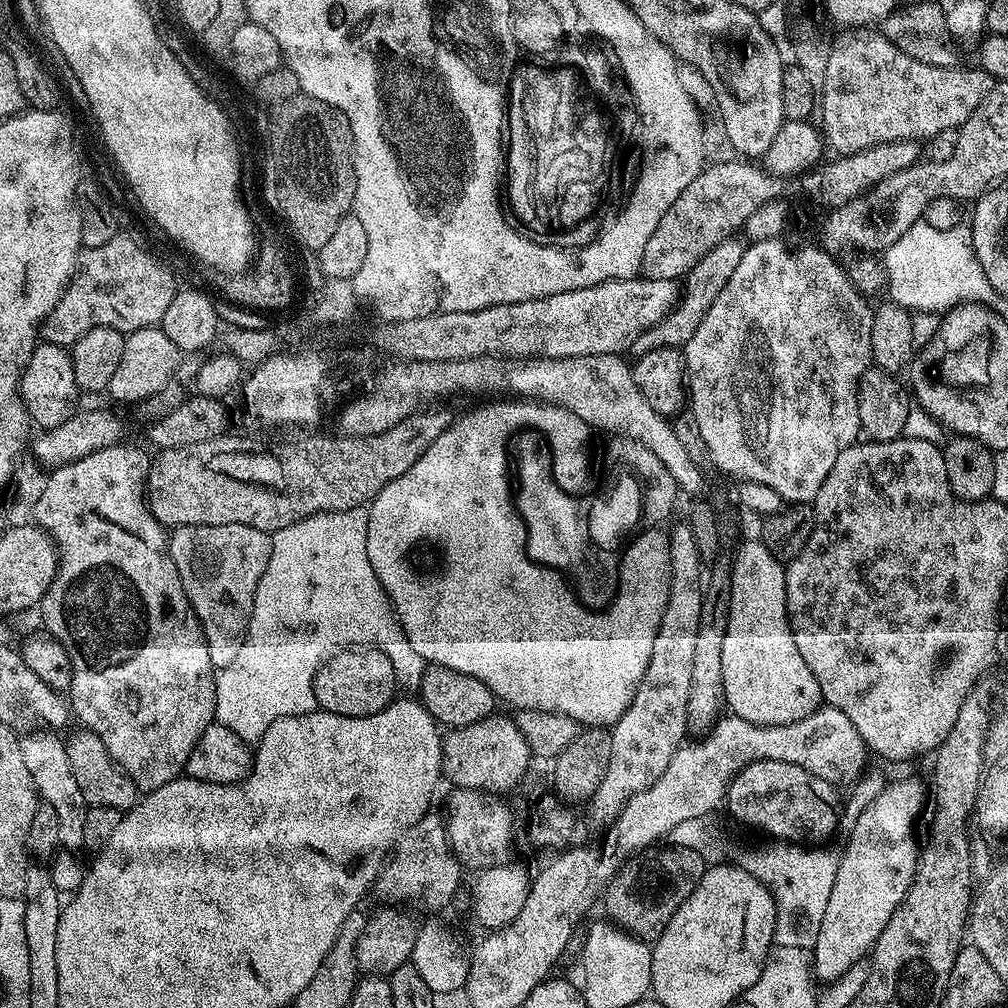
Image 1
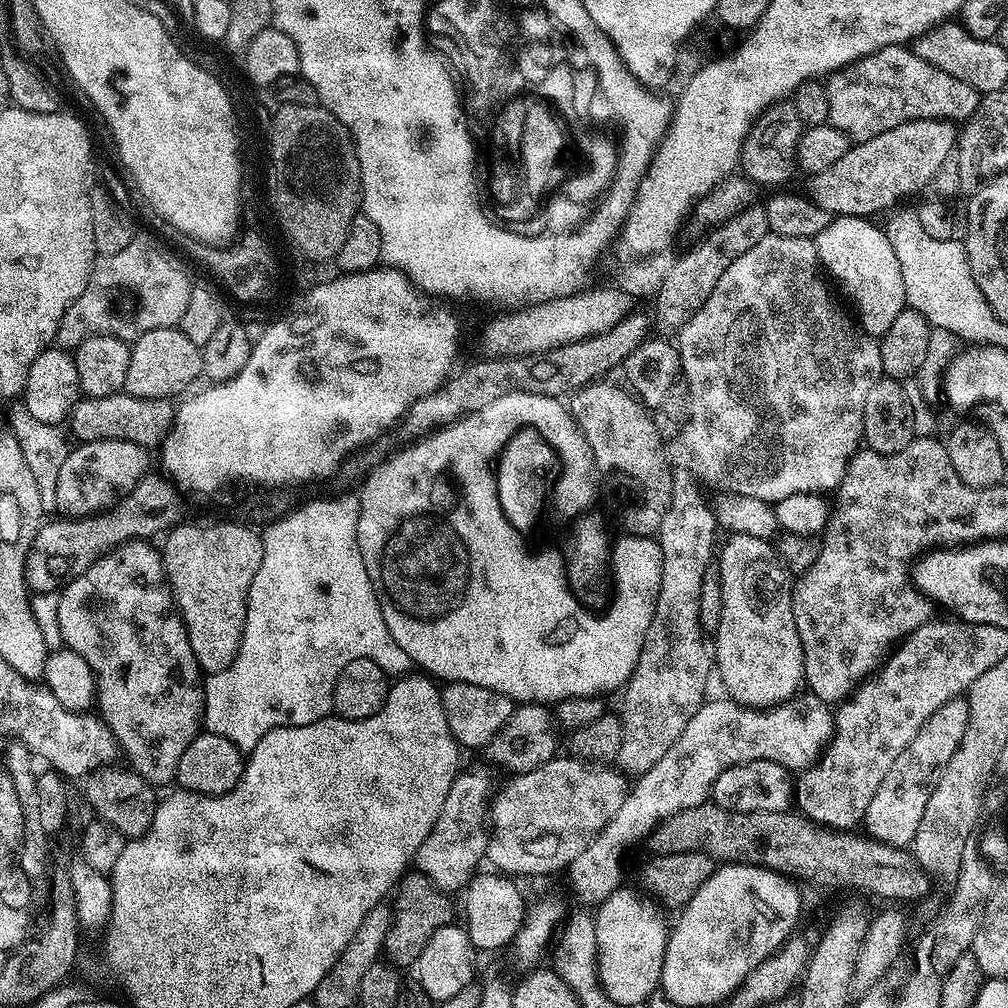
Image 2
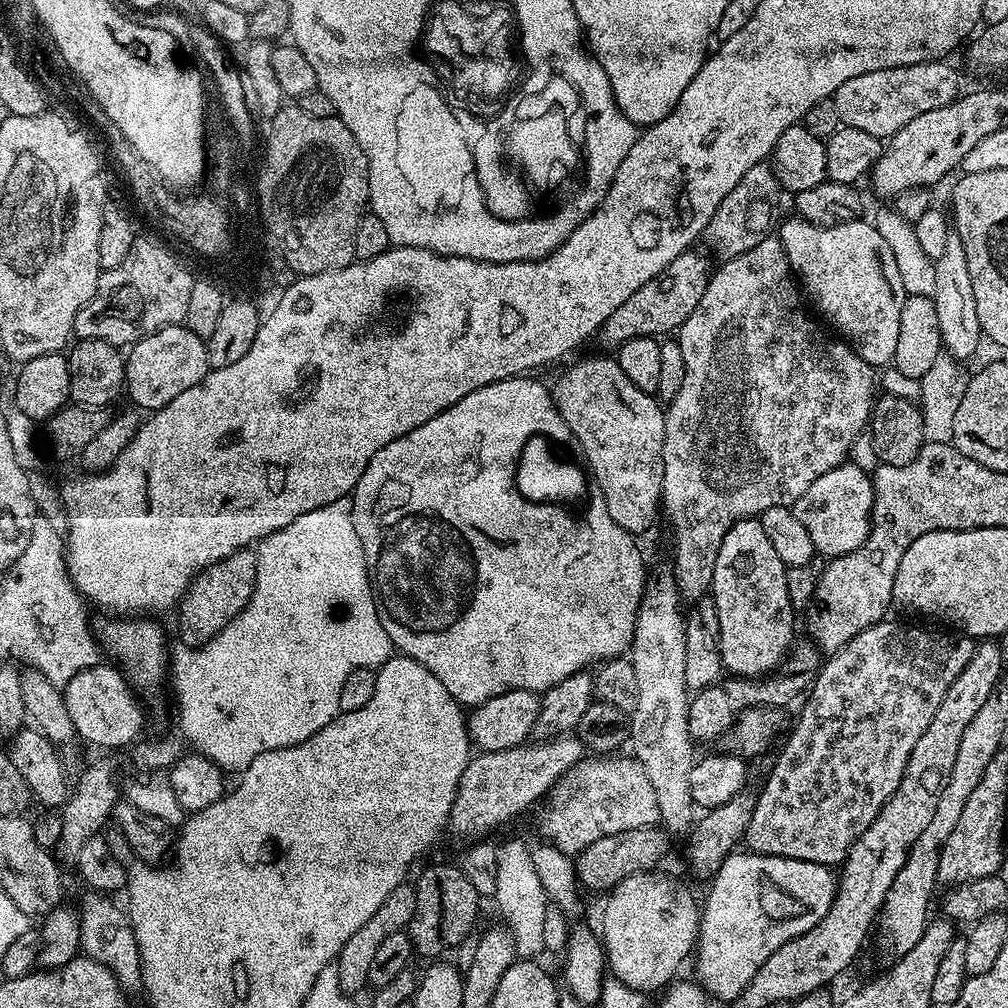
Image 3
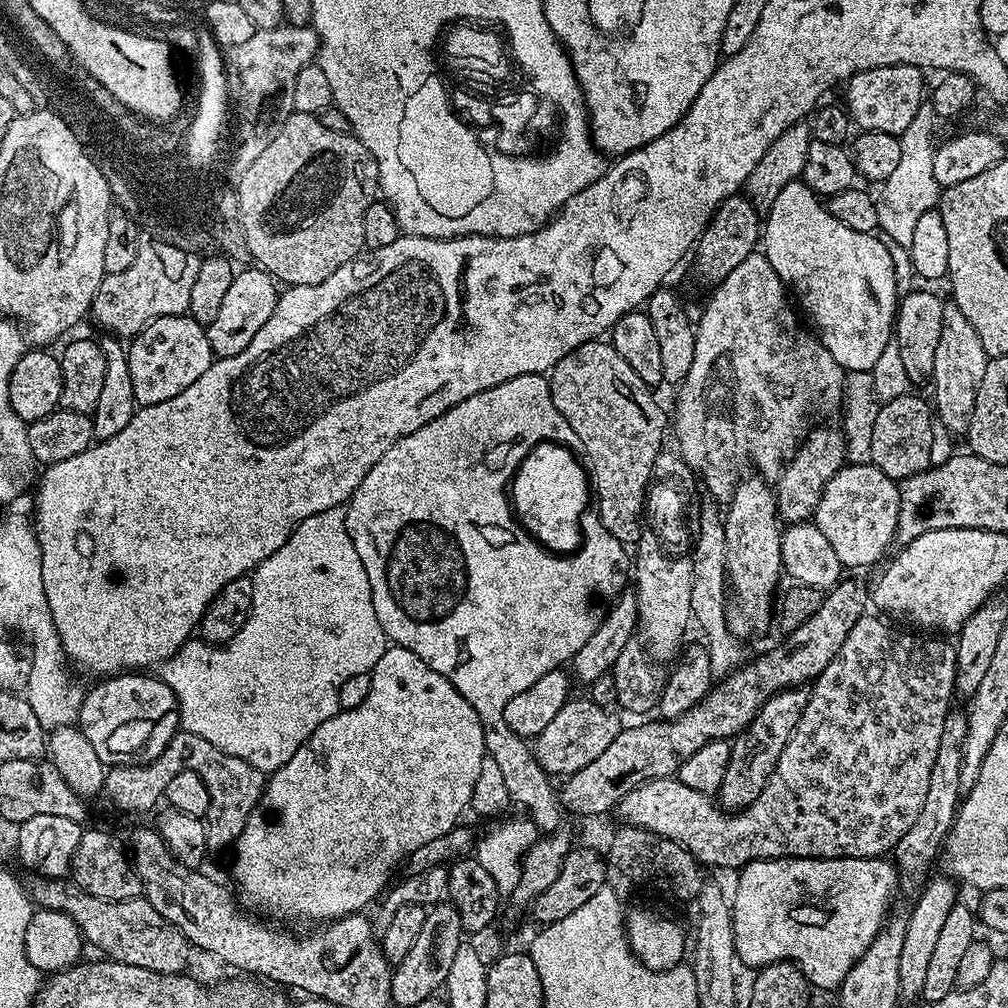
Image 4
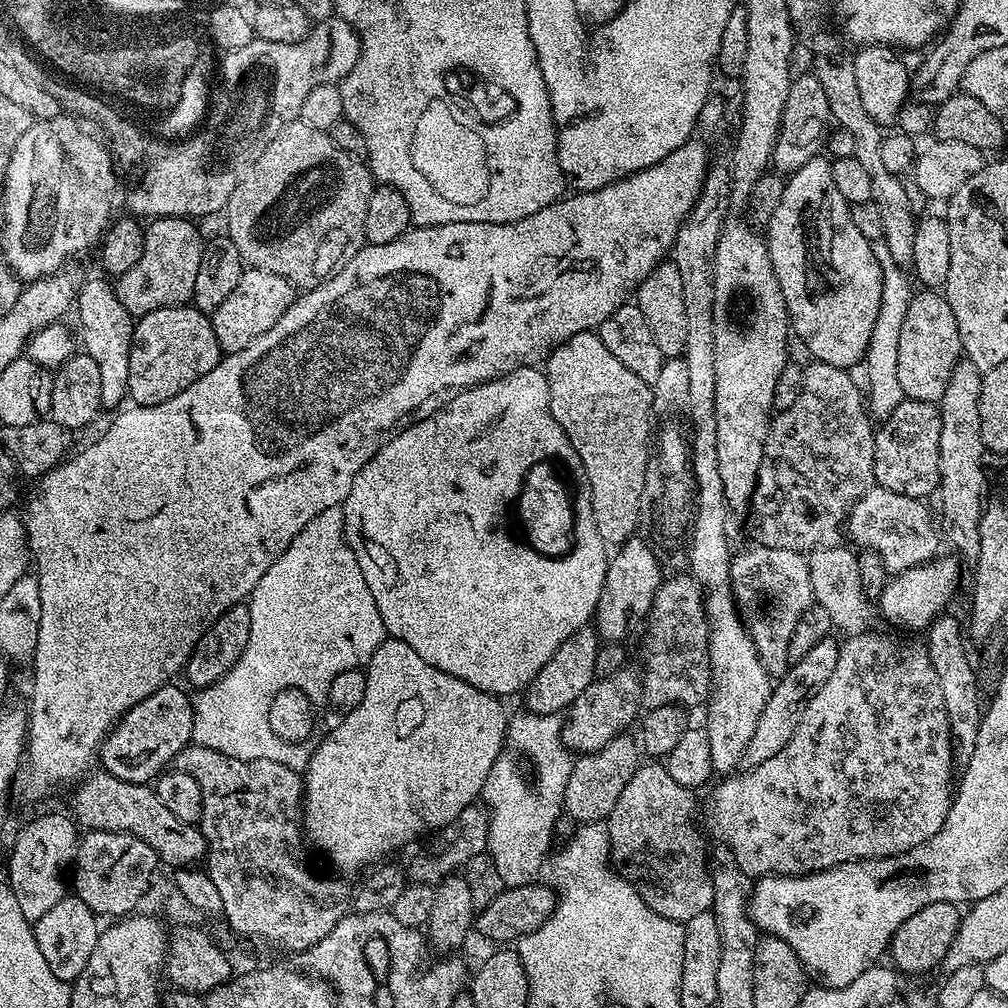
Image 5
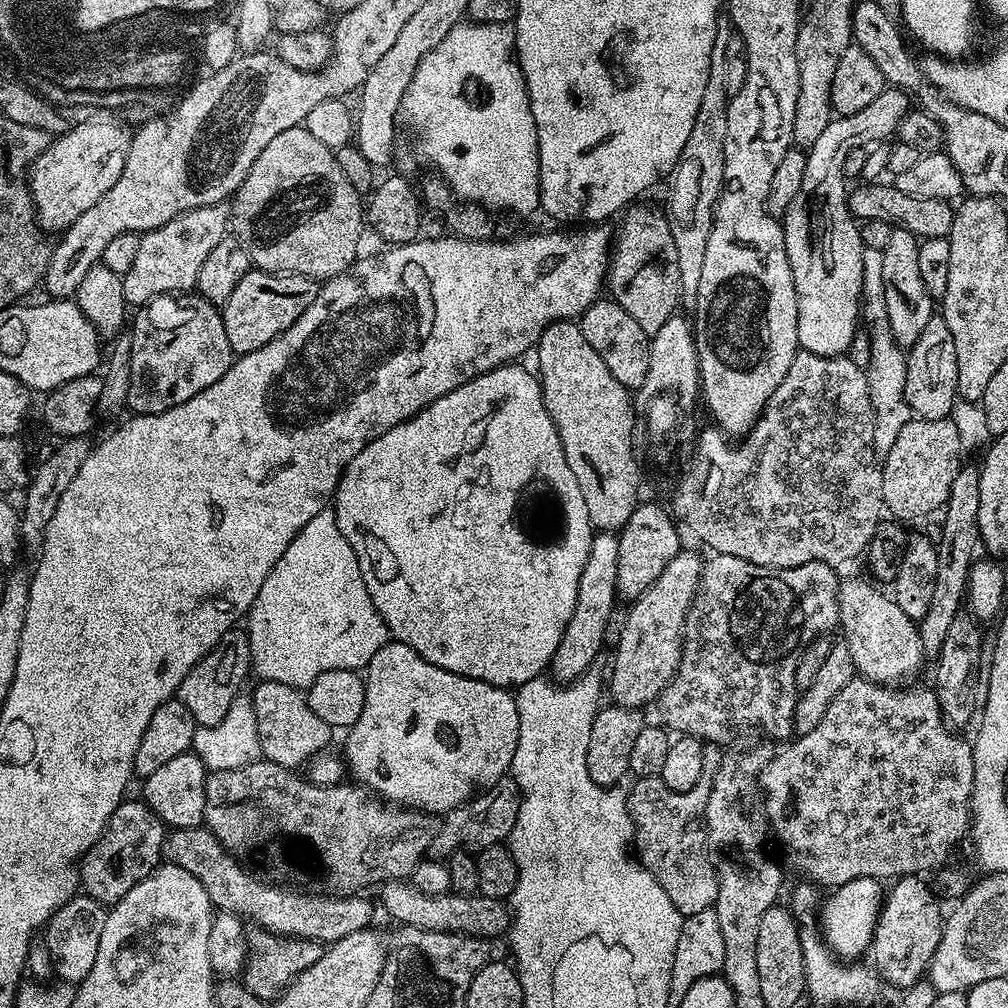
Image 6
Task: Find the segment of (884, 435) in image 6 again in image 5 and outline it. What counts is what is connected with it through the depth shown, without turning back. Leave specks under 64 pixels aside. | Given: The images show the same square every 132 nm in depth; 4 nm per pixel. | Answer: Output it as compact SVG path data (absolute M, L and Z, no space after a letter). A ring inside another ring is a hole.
M884 239L872 241L872 253L874 258L878 258L882 270L882 302L878 306L878 322L874 322L874 334L866 357L870 366L866 407L873 421L882 422L890 418L890 414L894 414L905 399L902 385L898 383L898 333L902 330L902 318L906 318L906 306L913 298L914 287L909 273L901 264L894 262L894 254L890 254L890 246L886 246Z

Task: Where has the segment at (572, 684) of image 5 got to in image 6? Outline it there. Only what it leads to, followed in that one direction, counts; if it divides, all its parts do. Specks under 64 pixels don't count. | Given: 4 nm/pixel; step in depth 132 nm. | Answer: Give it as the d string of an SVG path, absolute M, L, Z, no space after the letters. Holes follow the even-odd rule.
M597 531L592 537L590 554L586 554L586 566L582 566L582 578L578 578L578 602L574 606L574 614L570 614L566 634L562 634L562 642L558 642L558 650L554 650L550 665L550 676L555 683L570 684L579 676L586 675L593 667L600 648L605 647L606 622L610 622L610 614L618 608L619 541L616 532Z

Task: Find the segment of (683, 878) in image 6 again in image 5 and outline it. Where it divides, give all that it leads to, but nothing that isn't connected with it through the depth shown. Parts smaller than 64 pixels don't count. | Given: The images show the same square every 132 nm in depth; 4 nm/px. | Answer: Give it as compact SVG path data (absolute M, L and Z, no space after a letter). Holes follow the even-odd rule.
M644 762L639 765L606 819L611 848L610 860L620 875L641 895L650 910L684 926L688 920L709 911L714 898L712 868L708 864L708 852L704 849L705 833L702 828L700 833L700 828L696 825L697 793L686 786L678 786L678 782L670 778L663 763L648 763L652 764Z

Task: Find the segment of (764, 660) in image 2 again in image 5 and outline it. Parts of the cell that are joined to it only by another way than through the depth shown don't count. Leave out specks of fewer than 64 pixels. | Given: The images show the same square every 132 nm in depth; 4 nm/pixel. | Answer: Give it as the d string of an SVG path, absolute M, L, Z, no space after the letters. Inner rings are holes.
M729 223L718 238L718 246L714 254L714 266L712 277L714 278L714 378L716 379L716 417L718 418L718 475L722 478L722 490L726 494L726 502L733 513L749 511L752 503L752 495L756 490L756 483L762 466L762 450L766 446L766 434L772 424L774 405L776 403L776 387L782 378L785 368L789 367L788 360L788 336L790 340L790 321L788 319L788 307L782 298L782 290L778 286L778 278L774 274L774 266L770 262L768 253L768 241L760 236L755 227L744 224Z

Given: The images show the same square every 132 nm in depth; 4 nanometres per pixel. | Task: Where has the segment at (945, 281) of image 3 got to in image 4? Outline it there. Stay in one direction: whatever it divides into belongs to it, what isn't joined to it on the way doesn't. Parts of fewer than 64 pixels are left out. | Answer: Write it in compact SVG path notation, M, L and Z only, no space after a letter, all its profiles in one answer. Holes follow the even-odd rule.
M947 303L943 308L941 337L937 353L934 354L934 370L930 384L934 386L932 402L937 419L953 435L963 435L967 431L973 414L974 399L977 398L978 386L981 385L989 359L978 334L966 316L958 310L956 304Z

